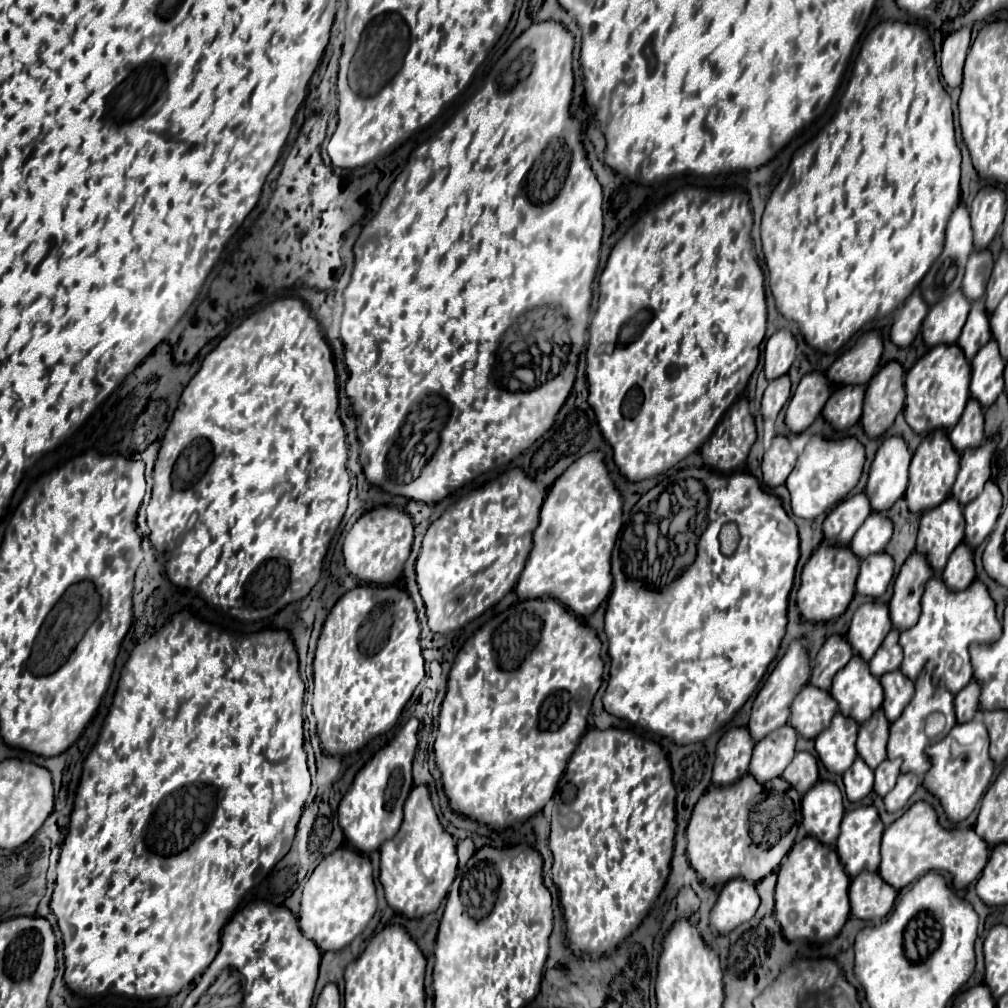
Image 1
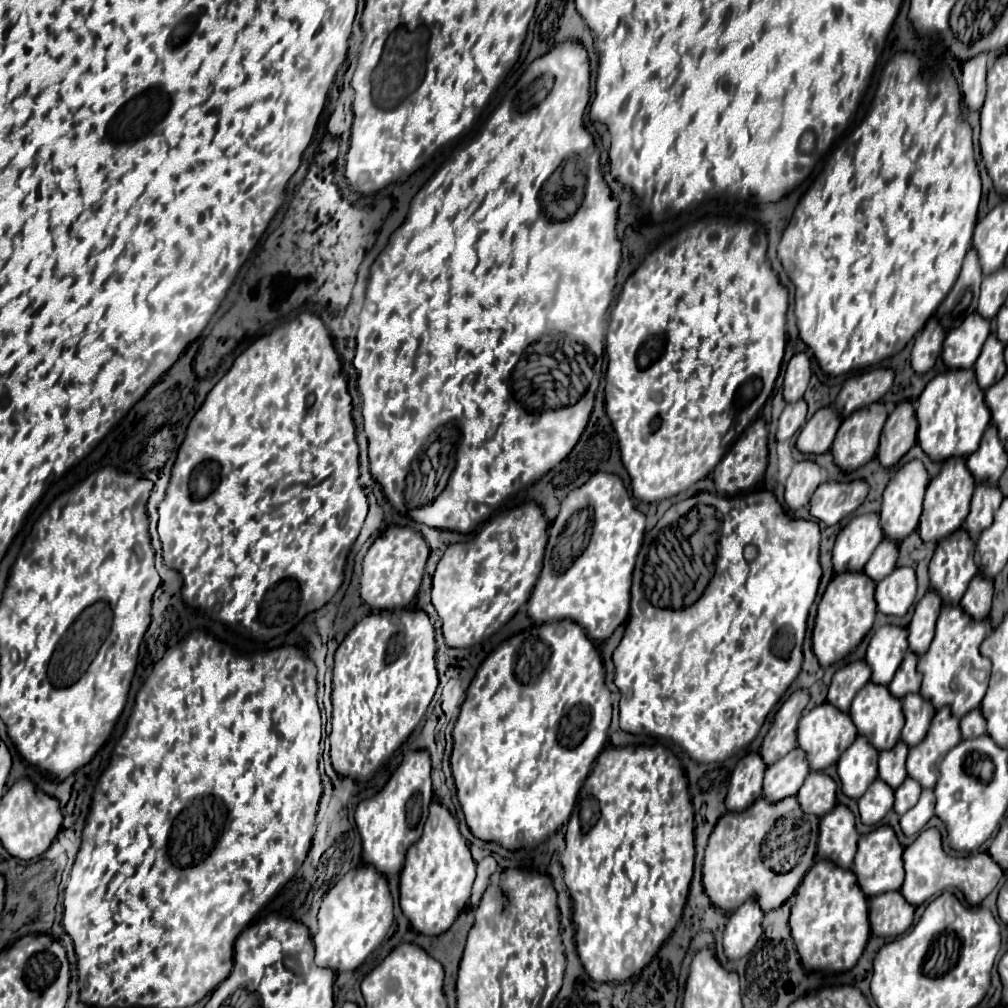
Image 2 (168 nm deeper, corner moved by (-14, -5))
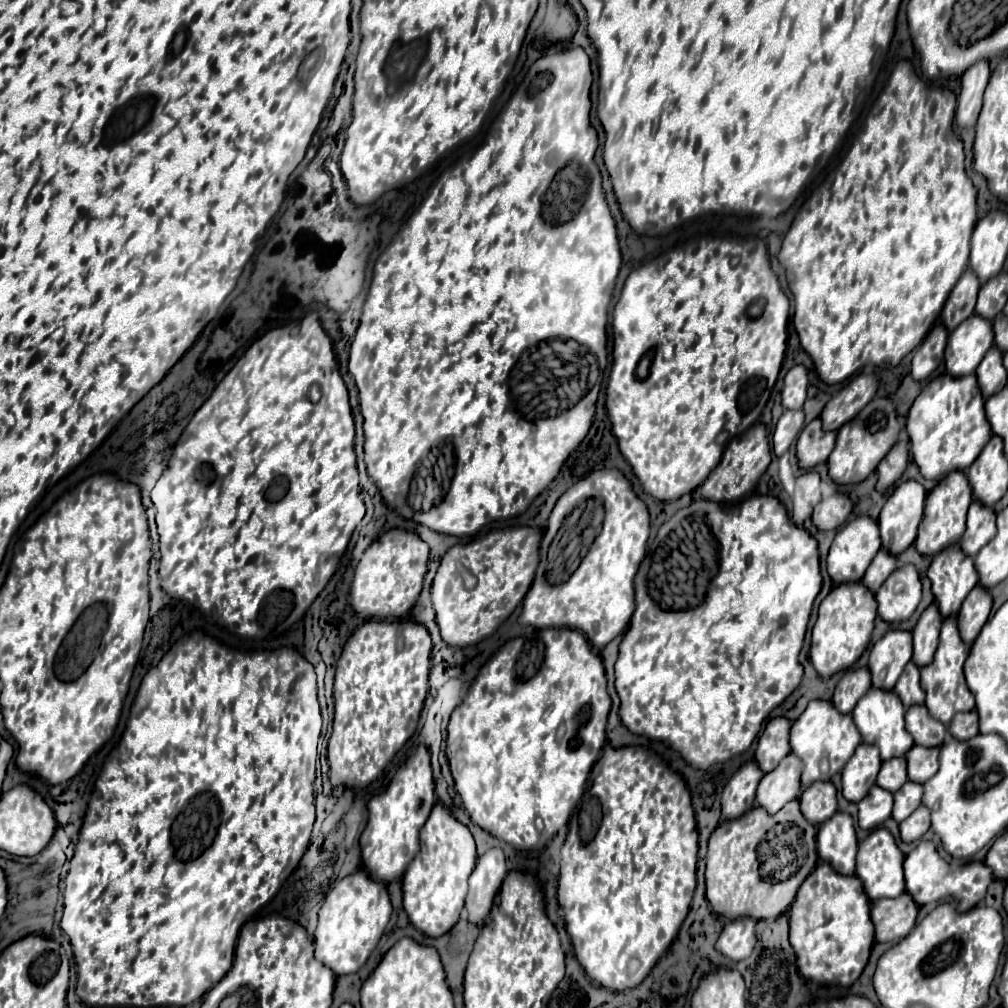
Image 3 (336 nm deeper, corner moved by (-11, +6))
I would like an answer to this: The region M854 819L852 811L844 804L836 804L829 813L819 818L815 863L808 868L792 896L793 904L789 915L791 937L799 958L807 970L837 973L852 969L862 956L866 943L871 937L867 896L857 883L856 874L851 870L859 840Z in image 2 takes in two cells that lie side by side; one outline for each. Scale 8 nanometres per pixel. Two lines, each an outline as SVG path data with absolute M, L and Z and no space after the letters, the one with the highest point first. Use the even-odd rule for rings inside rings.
M836 804L829 813L819 818L816 857L829 859L838 867L843 867L843 869L851 869L859 840L854 819L855 816L852 811L844 804Z
M815 858L792 896L789 915L791 937L807 970L844 972L856 965L871 937L867 896L851 869L843 869L829 859Z

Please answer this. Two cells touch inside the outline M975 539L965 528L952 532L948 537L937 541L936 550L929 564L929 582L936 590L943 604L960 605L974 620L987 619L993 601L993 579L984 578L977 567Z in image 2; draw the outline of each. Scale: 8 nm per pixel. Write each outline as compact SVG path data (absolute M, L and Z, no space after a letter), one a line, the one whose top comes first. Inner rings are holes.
M960 528L937 541L936 550L929 564L929 582L931 589L940 594L943 604L960 604L970 580L976 576L976 572L979 572L977 562L975 539L972 539L972 535L965 528Z
M976 572L976 576L970 580L959 605L972 619L987 619L993 601L992 593L993 579L984 578L984 575Z

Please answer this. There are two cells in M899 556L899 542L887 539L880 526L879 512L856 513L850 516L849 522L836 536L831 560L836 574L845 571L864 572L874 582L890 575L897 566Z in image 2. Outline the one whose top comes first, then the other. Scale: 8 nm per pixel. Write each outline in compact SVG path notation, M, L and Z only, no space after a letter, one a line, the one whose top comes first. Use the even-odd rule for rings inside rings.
M879 512L856 513L836 536L831 560L836 574L863 572L876 546L884 539Z
M885 536L876 546L876 550L872 552L872 556L868 559L863 572L874 582L879 582L884 579L885 575L890 575L894 571L898 556L899 542L887 539Z

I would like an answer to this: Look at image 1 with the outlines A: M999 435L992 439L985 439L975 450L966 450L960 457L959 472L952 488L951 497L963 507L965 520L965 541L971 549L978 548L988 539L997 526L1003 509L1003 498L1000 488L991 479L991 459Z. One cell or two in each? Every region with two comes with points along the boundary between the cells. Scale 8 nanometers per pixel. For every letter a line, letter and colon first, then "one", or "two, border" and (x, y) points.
A: two, border (989, 479), (982, 487), (980, 493), (972, 501), (962, 506)

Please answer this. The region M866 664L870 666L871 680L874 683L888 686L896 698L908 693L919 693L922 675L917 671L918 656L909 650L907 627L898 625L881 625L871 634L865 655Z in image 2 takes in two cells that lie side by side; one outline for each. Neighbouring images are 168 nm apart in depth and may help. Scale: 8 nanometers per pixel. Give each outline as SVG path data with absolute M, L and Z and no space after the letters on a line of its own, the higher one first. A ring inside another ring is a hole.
M881 625L871 634L866 649L866 664L870 666L871 680L887 686L909 650L907 627Z
M908 650L892 681L887 685L896 698L904 697L908 693L919 693L922 675L917 671L918 656L912 650Z

